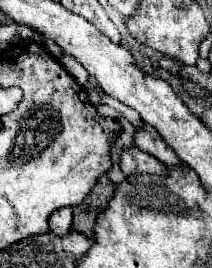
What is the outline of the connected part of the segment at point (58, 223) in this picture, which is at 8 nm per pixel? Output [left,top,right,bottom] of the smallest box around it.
[50,207,72,237]

